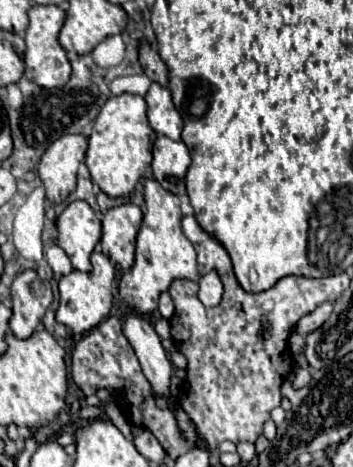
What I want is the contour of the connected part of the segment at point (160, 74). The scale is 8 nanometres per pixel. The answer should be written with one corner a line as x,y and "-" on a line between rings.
144,44
140,46
140,66
144,68
146,76
152,80
152,82
158,82
160,86
168,86
168,68
166,64
162,62
162,58
158,56
156,48
152,48
150,44

